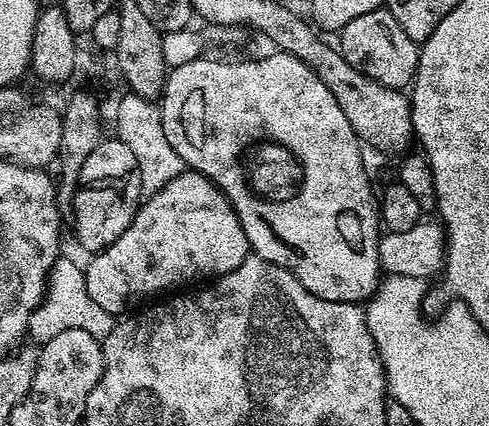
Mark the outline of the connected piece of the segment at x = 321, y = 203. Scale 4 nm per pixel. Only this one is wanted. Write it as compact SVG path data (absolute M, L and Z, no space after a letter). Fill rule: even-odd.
M275 51L273 53L274 56L266 56L263 60L242 60L239 64L225 64L222 60L206 60L207 58L199 58L197 60L193 60L192 62L184 62L184 66L180 66L179 68L173 69L167 75L166 78L166 90L162 93L160 97L160 107L162 110L162 121L164 122L164 132L168 134L168 142L172 142L172 148L176 150L176 154L180 154L180 158L182 159L183 165L187 169L203 172L205 176L209 176L211 180L215 182L223 182L222 180L231 180L232 183L230 185L225 185L224 191L226 193L226 199L229 200L230 205L234 208L234 213L238 216L238 221L240 222L240 226L244 230L244 234L248 238L248 242L250 243L250 251L255 256L259 256L260 258L264 258L268 262L272 262L276 266L282 266L287 268L290 273L299 280L303 286L306 287L312 294L316 294L320 298L324 298L328 302L344 302L345 304L357 304L361 305L363 302L369 301L371 297L375 295L378 291L378 286L380 281L383 279L384 273L382 271L382 263L380 262L380 258L378 257L378 241L380 239L380 217L378 214L378 202L376 199L376 192L373 192L370 189L370 176L366 173L366 164L362 161L362 152L364 153L363 145L360 143L358 136L352 130L352 126L348 126L348 118L344 118L344 110L340 110L340 102L336 102L336 98L332 98L332 90L328 90L328 86L324 86L324 82L320 82L320 78L314 72L314 69L310 68L304 62L300 62L297 60L295 56L290 56L286 52ZM257 140L271 140L274 144L279 144L282 148L287 148L288 151L291 152L292 155L295 156L296 159L302 163L302 168L250 168L246 172L246 176L250 179L250 184L254 188L246 188L246 176L242 173L242 155L246 152L246 147L249 144L254 144Z

